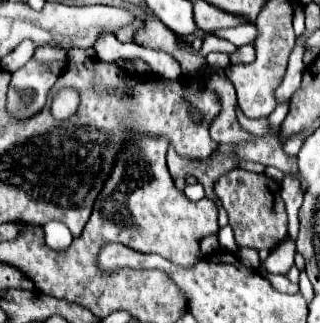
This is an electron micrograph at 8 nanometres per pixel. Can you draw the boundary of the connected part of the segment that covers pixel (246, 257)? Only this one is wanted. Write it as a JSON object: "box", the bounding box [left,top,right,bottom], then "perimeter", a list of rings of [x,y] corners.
{"box":[237,249,261,271],"perimeter":[[[239,249],[237,257],[239,257],[241,263],[245,263],[245,267],[249,267],[249,269],[255,269],[255,271],[257,271],[259,265],[261,265],[259,255],[257,255],[255,249]]]}

